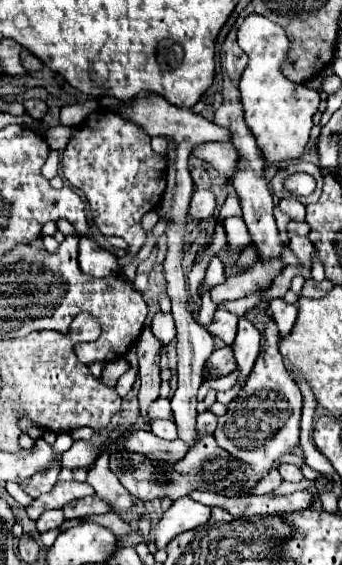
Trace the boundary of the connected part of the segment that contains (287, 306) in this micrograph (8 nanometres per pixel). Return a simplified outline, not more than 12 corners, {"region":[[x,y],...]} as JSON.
{"region":[[273,299],[269,309],[281,337],[289,335],[297,319],[297,305]]}

